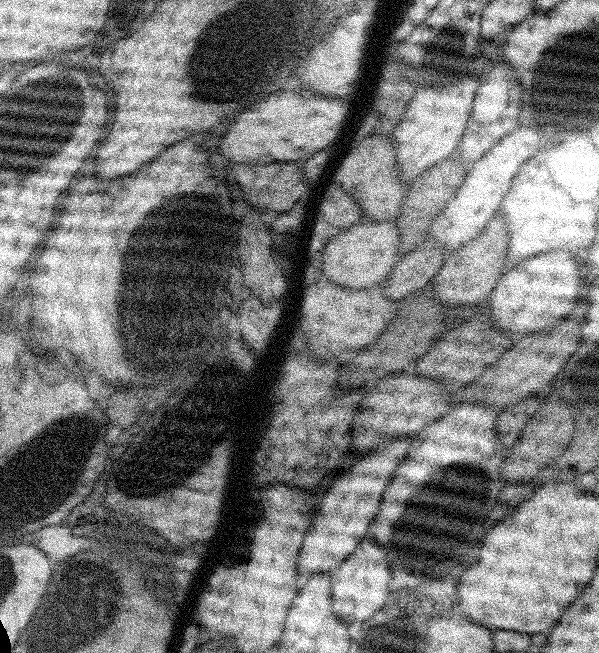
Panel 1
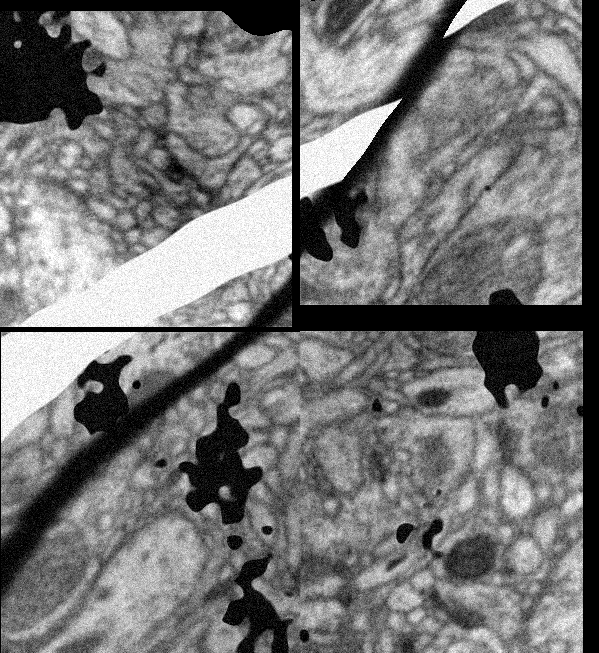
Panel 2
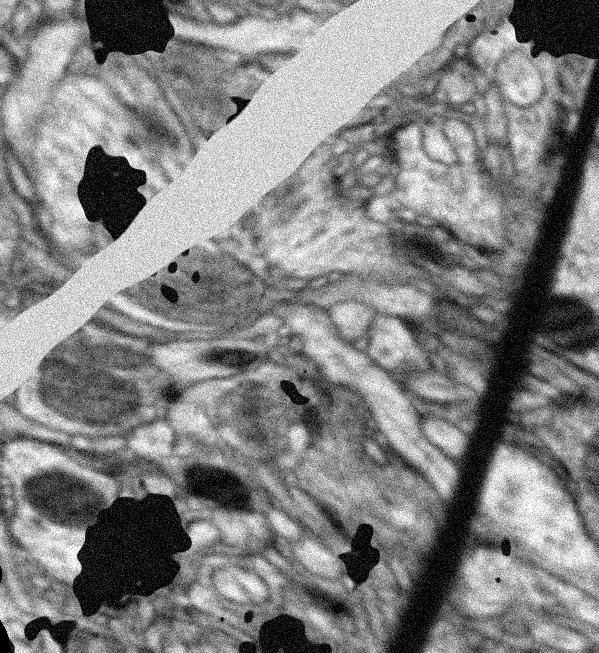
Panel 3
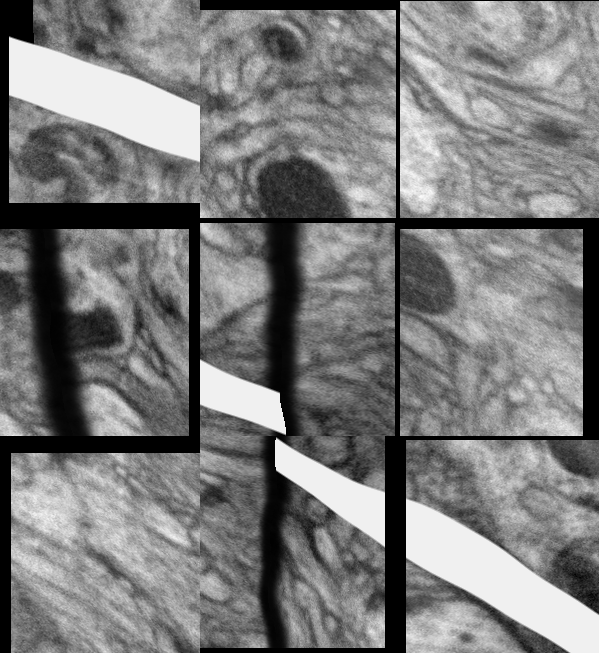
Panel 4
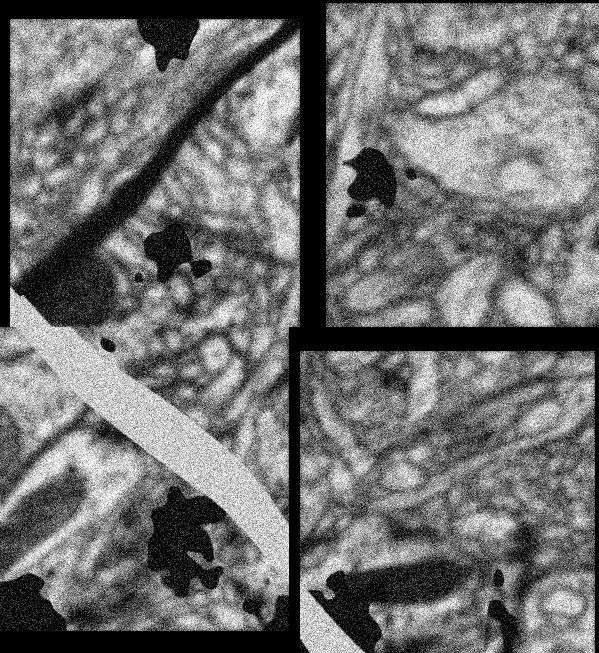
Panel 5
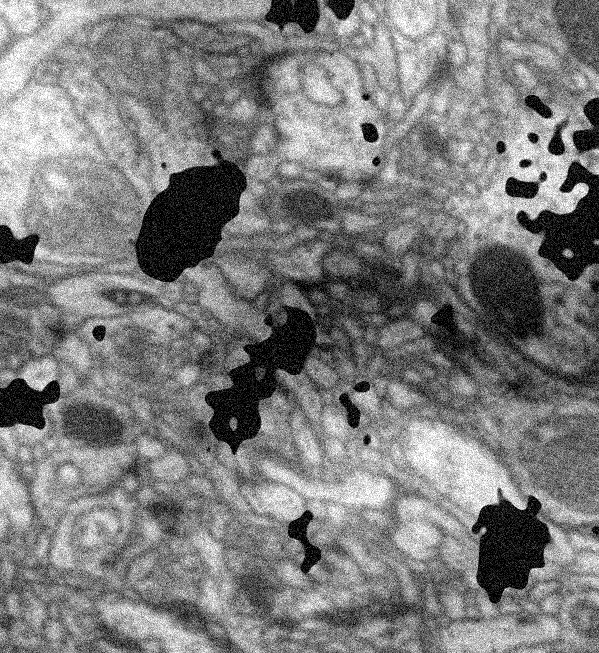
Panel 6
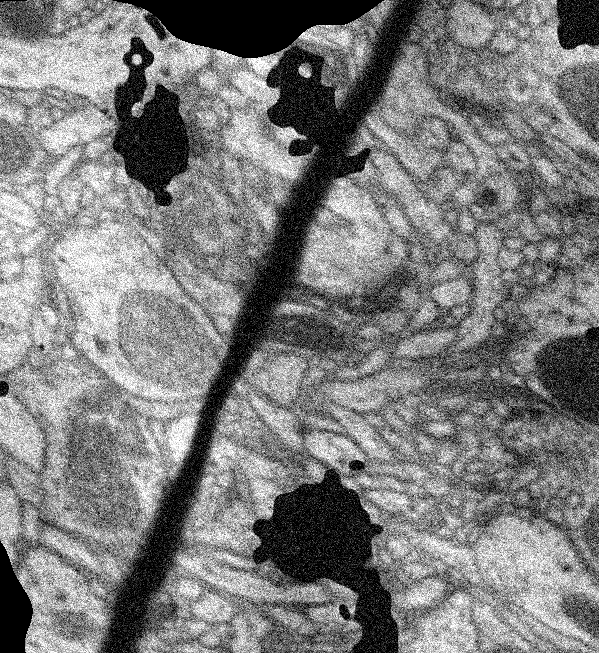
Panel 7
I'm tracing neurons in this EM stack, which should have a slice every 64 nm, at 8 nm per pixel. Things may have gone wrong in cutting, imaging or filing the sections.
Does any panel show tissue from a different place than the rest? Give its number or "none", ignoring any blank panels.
1

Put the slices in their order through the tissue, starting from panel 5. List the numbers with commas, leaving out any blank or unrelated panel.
5, 4, 7, 2, 6, 3

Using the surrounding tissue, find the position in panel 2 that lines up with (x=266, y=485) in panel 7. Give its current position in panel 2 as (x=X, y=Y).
(x=349, y=454)

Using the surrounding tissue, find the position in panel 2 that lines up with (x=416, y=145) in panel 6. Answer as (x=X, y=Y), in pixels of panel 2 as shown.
(x=236, y=286)

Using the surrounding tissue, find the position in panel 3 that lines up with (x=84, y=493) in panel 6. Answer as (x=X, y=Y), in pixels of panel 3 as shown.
(x=220, y=550)

